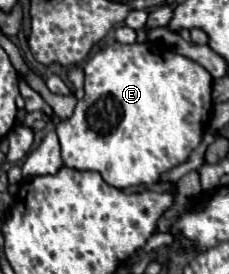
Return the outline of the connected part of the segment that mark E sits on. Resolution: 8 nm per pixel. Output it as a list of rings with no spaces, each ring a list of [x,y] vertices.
[[[120,44],[94,54],[84,66],[84,98],[76,104],[72,118],[56,126],[64,166],[96,170],[116,188],[152,184],[168,170],[184,164],[200,146],[206,122],[213,108],[212,76],[194,60],[154,44]]]

